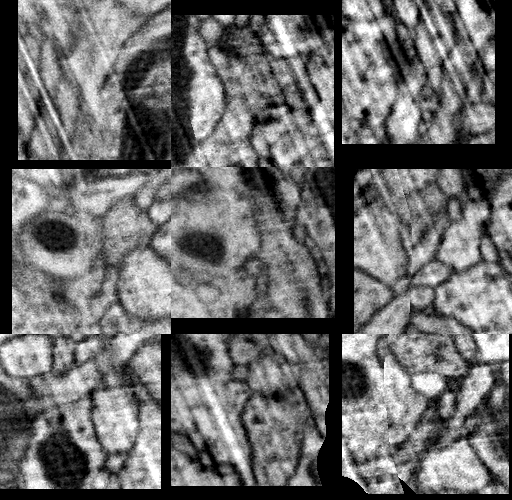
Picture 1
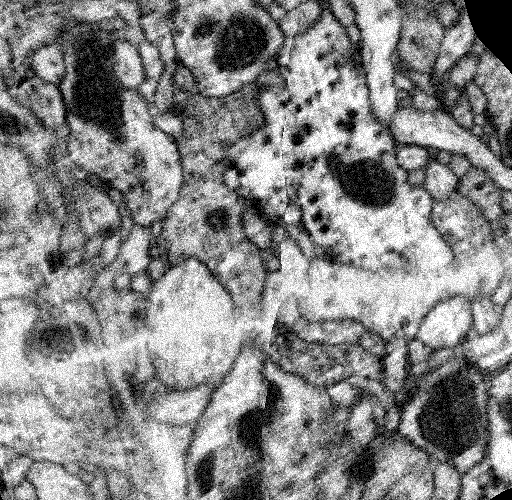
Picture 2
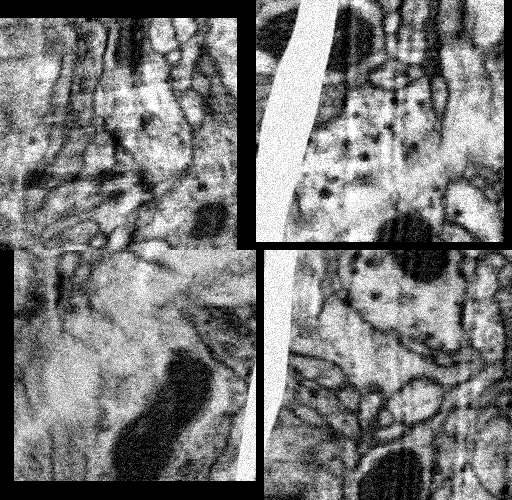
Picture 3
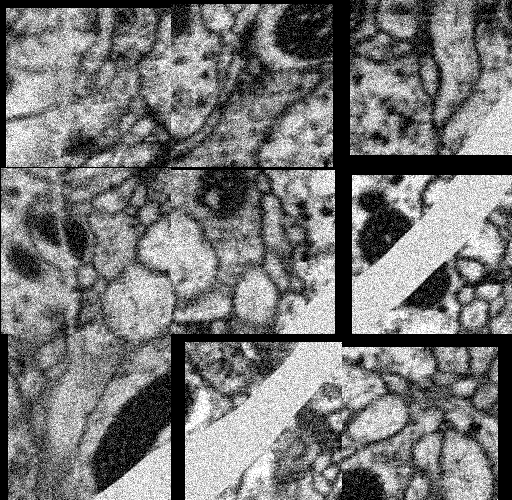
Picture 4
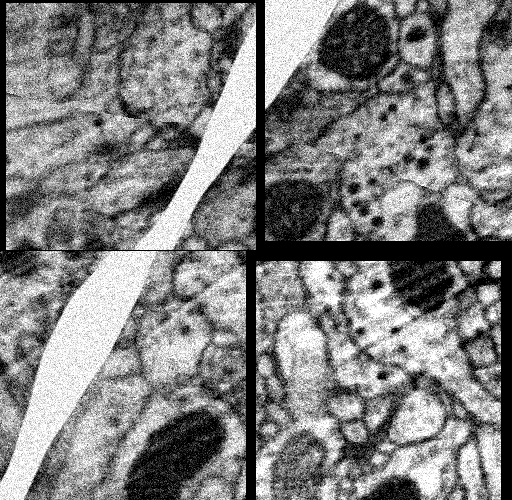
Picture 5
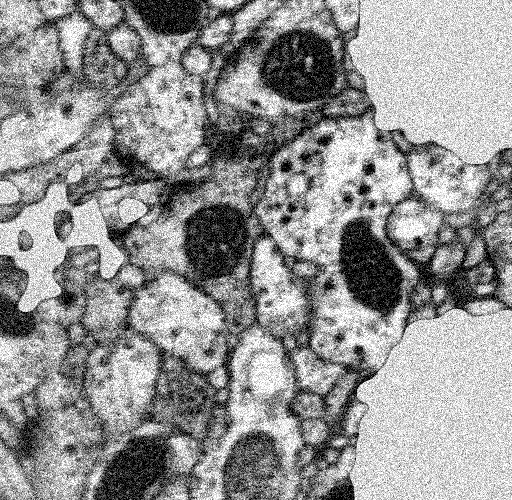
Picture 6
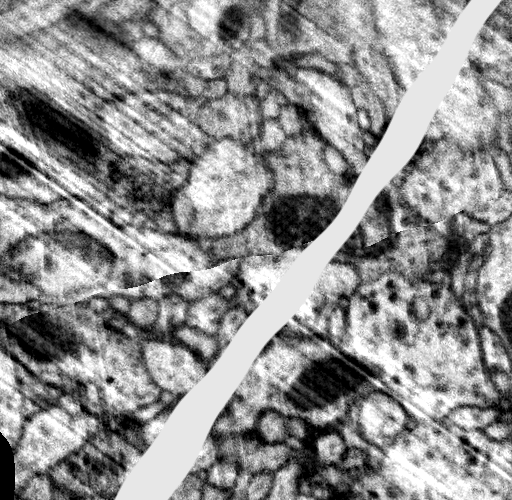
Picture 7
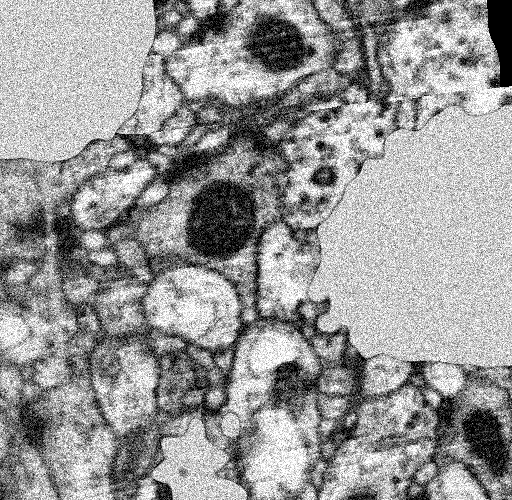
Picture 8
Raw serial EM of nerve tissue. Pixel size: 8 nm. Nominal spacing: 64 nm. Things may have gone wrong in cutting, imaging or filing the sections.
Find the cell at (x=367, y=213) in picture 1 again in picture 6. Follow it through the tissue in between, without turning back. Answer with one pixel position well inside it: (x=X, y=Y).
(x=181, y=321)

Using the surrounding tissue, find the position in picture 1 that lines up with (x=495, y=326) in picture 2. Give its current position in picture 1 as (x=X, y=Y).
(x=73, y=371)

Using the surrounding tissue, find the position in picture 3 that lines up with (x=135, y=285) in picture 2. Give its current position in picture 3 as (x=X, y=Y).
(x=95, y=237)

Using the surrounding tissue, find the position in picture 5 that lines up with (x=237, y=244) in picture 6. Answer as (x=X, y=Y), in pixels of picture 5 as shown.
(x=313, y=218)

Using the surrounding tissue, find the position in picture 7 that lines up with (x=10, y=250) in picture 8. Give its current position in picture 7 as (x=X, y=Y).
(x=275, y=10)

